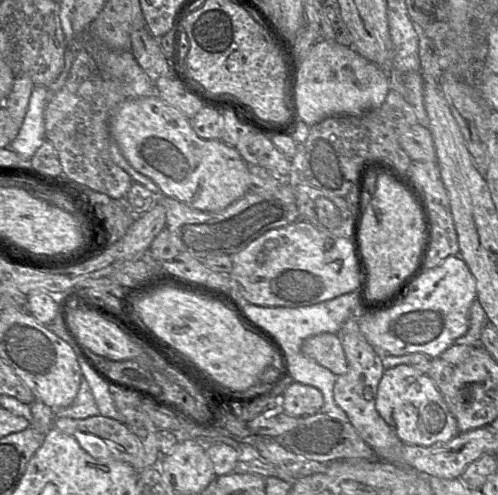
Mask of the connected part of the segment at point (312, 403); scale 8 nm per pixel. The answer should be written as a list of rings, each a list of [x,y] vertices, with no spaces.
[[[292,382],[283,392],[283,412],[292,417],[314,415],[321,411],[323,395],[315,387]]]

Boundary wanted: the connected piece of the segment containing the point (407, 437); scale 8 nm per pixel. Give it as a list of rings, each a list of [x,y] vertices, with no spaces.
[[[401,364],[384,371],[377,388],[375,408],[404,444],[431,446],[447,442],[459,433],[456,419],[449,411],[441,391],[427,374],[422,374],[411,365]]]

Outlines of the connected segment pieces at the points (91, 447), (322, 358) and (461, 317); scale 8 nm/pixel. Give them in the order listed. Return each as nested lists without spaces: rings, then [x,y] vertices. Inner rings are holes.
[[[102,415],[84,419],[57,417],[54,420],[53,426],[75,438],[81,448],[94,458],[114,459],[129,463],[137,471],[143,469],[143,446],[138,437],[123,421],[117,421]]]
[[[321,333],[306,338],[301,345],[302,353],[336,376],[347,371],[347,361],[337,334]]]
[[[458,255],[447,257],[440,265],[424,271],[409,287],[404,299],[391,309],[374,313],[360,310],[359,330],[381,356],[401,356],[423,353],[433,359],[439,357],[455,341],[464,336],[470,326],[470,307],[476,300],[476,281],[466,263]]]

